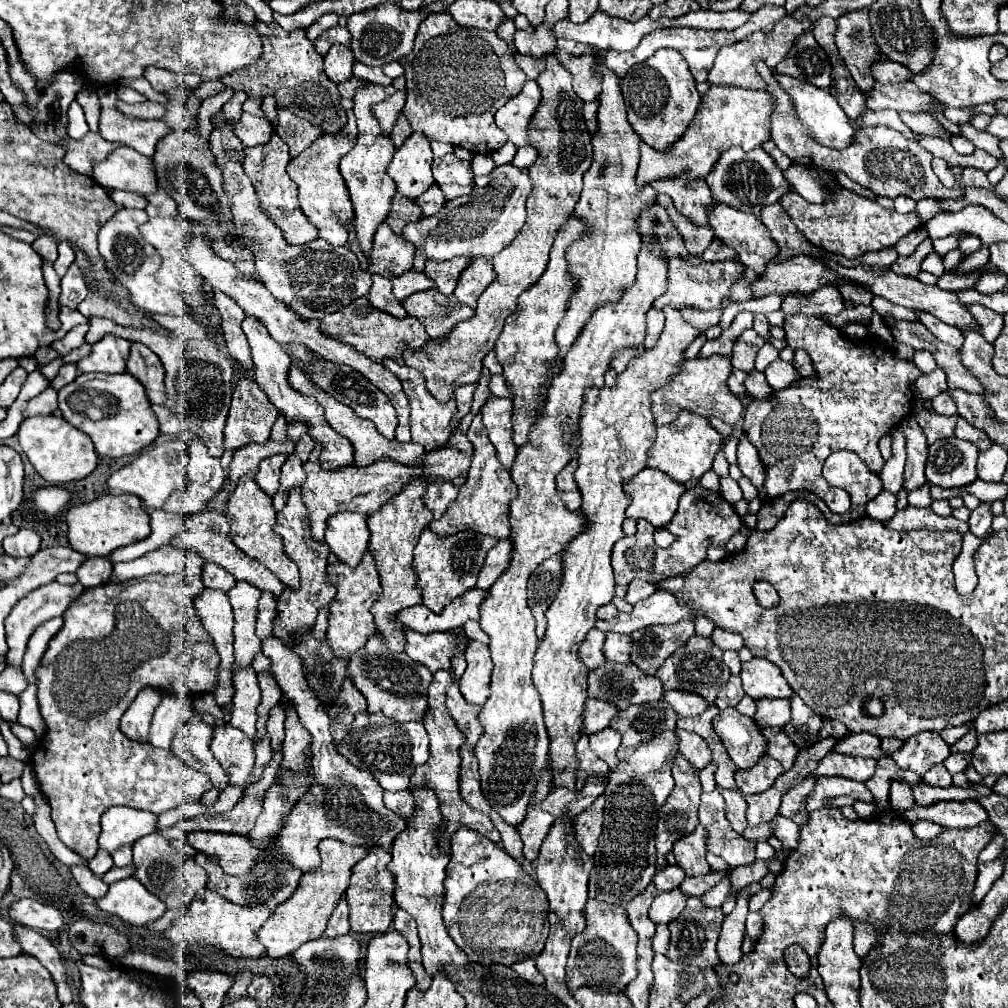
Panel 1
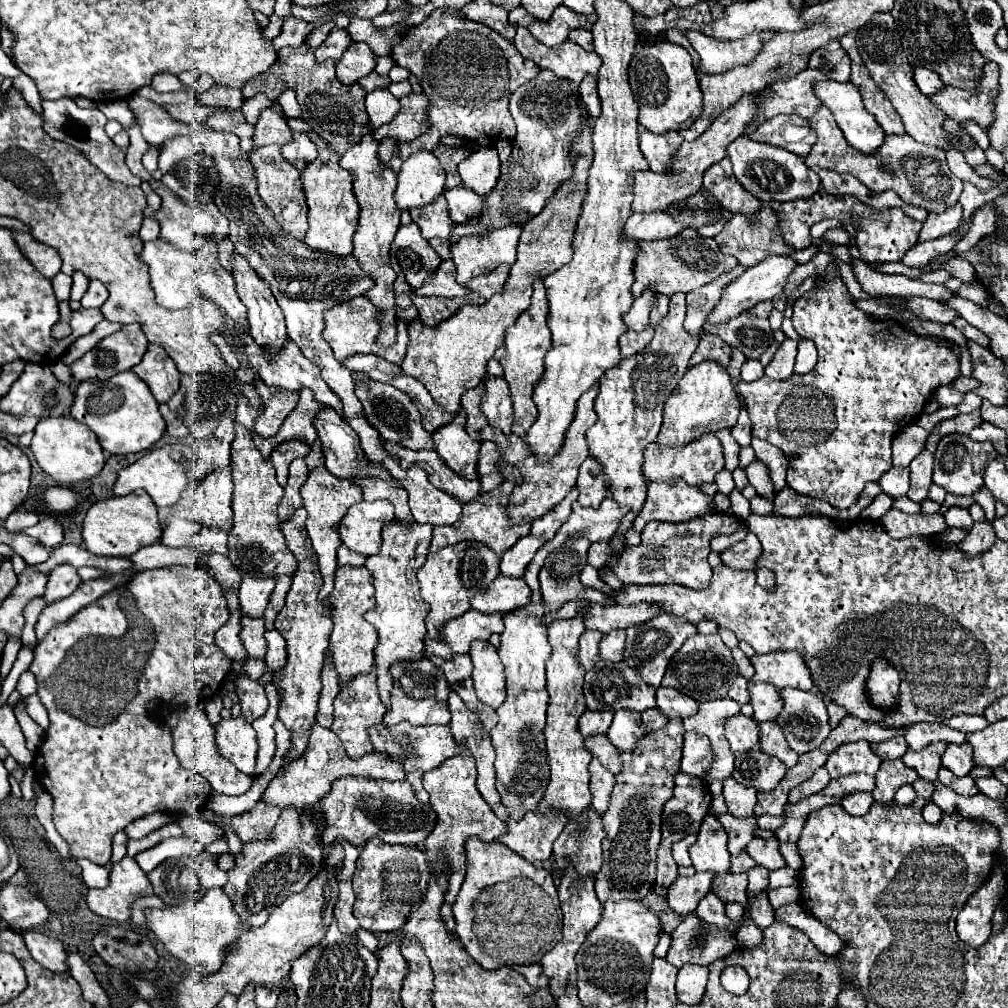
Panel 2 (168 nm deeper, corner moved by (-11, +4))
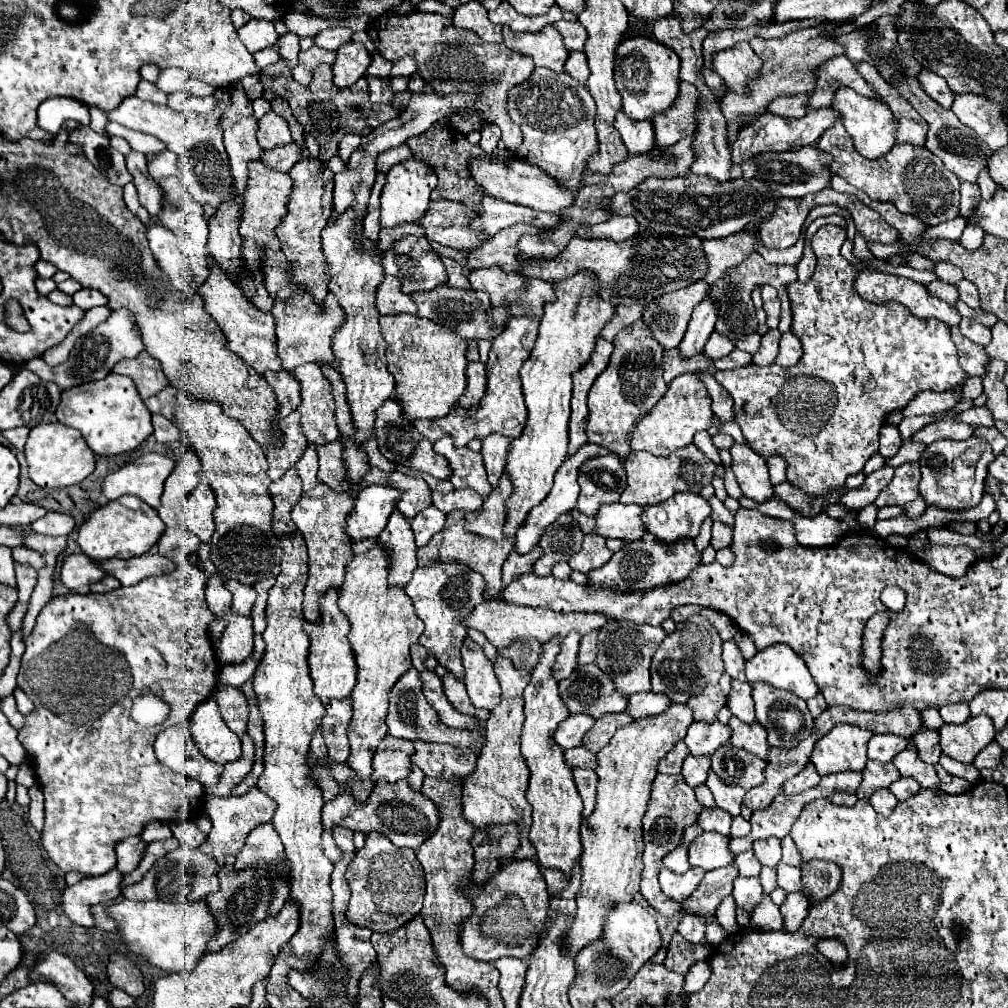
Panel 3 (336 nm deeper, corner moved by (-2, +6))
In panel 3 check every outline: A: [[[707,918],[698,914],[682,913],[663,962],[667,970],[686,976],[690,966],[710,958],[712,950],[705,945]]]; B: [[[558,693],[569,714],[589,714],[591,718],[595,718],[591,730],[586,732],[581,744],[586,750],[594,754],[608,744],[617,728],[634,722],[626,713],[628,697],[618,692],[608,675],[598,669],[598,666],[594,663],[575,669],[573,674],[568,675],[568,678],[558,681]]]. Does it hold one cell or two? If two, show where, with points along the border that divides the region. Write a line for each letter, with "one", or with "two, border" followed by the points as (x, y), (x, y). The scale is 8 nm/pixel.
A: two, border (676, 931), (692, 943), (704, 943)
B: two, border (625, 711), (606, 713), (595, 720)

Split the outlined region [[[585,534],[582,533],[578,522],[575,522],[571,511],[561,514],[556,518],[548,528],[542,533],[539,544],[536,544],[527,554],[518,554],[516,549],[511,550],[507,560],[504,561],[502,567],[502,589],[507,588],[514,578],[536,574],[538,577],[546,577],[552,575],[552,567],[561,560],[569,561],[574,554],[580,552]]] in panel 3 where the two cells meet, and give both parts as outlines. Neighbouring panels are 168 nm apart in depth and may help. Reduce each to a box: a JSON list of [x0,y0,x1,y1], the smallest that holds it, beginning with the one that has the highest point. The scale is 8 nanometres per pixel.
[[534,511,585,577],[502,543,543,589]]

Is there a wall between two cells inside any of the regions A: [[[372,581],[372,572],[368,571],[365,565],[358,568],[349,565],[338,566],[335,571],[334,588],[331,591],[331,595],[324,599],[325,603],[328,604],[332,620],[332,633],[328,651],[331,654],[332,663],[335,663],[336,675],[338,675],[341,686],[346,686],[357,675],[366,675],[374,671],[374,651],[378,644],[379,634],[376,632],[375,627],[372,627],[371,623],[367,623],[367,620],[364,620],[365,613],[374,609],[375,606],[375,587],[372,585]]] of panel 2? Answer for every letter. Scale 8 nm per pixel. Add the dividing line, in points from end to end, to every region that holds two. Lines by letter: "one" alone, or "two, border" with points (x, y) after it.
A: one

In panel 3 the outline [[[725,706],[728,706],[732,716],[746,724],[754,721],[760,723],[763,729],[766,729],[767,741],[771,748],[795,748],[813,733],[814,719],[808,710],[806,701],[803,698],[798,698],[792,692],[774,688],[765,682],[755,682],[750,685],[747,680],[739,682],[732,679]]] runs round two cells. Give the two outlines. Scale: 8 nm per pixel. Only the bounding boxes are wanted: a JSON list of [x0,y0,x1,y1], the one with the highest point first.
[[725,679,755,724],[752,682,814,749]]

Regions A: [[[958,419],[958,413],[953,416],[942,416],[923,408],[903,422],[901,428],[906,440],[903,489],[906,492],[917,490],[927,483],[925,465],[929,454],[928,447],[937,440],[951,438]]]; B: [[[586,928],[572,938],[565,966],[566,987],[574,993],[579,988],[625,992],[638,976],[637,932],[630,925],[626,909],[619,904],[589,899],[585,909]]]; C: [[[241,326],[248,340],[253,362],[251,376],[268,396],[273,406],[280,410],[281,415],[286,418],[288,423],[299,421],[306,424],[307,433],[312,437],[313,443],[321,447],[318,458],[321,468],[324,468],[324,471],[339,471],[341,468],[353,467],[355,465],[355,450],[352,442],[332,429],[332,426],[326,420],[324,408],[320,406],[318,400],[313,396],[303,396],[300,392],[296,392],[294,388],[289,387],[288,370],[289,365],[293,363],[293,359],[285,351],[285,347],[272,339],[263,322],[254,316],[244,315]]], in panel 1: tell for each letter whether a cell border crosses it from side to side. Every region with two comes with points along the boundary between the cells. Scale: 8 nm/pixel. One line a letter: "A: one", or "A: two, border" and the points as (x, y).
A: two, border (912, 415), (920, 430), (928, 445)
B: one
C: one

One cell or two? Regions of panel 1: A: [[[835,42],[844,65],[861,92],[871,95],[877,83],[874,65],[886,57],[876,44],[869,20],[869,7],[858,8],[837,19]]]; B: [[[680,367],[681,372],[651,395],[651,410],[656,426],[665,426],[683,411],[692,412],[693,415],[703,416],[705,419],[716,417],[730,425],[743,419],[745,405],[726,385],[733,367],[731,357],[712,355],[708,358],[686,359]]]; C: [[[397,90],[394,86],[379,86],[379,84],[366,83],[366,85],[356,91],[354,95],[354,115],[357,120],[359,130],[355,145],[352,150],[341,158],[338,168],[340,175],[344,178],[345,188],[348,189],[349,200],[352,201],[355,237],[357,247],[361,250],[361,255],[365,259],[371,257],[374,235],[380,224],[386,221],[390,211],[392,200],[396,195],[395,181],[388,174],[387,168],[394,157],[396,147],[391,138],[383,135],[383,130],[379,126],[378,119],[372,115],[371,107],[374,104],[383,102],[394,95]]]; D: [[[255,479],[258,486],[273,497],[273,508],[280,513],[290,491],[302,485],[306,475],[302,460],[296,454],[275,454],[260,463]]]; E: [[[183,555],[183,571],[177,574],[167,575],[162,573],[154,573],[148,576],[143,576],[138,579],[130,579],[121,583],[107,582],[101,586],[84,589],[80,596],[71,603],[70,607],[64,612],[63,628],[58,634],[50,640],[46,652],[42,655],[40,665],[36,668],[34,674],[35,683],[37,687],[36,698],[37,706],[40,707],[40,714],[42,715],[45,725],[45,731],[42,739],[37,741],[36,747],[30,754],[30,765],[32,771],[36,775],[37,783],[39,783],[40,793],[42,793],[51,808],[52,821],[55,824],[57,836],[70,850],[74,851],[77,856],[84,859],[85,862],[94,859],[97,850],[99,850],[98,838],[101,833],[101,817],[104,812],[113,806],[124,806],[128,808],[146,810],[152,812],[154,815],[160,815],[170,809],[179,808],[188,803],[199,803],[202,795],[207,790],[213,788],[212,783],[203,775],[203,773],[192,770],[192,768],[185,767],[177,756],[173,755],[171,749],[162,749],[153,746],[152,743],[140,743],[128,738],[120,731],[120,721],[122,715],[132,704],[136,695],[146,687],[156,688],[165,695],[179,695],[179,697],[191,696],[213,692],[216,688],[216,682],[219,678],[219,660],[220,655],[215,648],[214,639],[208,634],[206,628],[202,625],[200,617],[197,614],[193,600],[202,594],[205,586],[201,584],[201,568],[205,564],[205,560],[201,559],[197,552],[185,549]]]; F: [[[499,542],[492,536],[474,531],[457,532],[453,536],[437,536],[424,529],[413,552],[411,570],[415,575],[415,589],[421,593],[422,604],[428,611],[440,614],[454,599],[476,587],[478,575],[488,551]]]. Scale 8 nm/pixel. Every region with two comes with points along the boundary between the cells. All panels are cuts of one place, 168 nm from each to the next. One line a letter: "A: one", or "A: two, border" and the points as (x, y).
A: one
B: one
C: one
D: two, border (287, 455), (280, 467), (278, 486), (274, 496)
E: one
F: one

